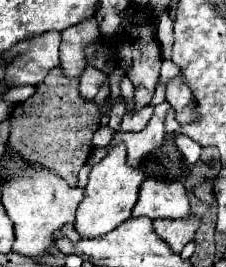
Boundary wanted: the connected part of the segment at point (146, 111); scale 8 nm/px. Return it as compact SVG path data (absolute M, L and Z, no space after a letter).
M151 104L145 106L143 110L135 112L135 114L125 114L123 116L123 124L121 124L121 132L139 132L147 124L151 114L153 114L153 106Z

